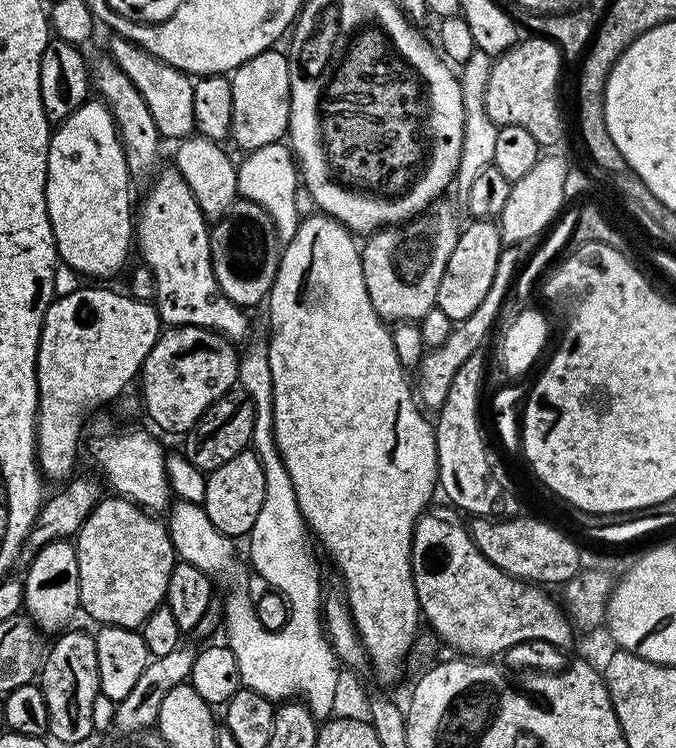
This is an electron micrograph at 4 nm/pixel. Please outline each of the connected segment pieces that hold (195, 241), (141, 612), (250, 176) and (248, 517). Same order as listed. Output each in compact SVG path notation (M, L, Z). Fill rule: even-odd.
M175 171L162 173L145 194L144 201L141 204L139 201L138 215L134 220L134 240L138 248L140 244L141 258L148 263L147 271L154 281L154 288L156 284L154 303L161 321L168 326L189 324L208 328L233 342L240 342L249 335L248 316L244 313L247 311L230 302L214 278L209 231L210 224L204 211Z
M123 498L101 499L98 507L88 515L86 522L80 531L74 537L76 545L76 553L78 554L78 582L80 583L80 608L92 620L97 620L97 625L107 626L110 628L131 628L139 629L146 622L146 618L150 618L150 614L154 614L156 608L161 607L165 603L168 595L168 583L170 582L170 574L174 570L174 566L178 563L176 548L171 542L167 527L163 523L160 524L155 520L151 511L145 510L138 504L132 503L131 500Z
M277 142L261 148L253 148L244 161L239 161L236 169L236 190L243 199L248 200L266 213L276 228L277 237L287 242L294 238L302 213L296 205L296 184L298 188L298 165L294 153L287 143Z
M250 450L234 454L230 462L218 466L218 470L207 473L203 507L206 517L224 536L247 537L248 531L262 510L262 498L266 498L266 478L262 474L262 462Z

